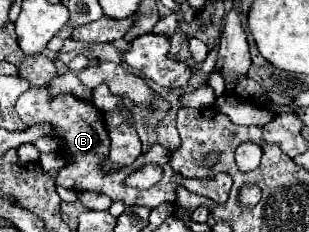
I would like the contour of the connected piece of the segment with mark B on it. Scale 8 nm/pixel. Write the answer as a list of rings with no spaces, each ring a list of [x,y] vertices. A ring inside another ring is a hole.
[[[30,87],[24,95],[20,95],[20,99],[16,101],[16,113],[20,115],[20,119],[32,127],[32,125],[52,125],[52,139],[60,139],[62,141],[62,151],[68,157],[68,165],[64,165],[58,173],[56,185],[72,189],[72,191],[96,191],[102,195],[108,195],[112,201],[122,201],[126,205],[142,205],[148,209],[158,207],[160,203],[174,203],[176,201],[176,189],[182,185],[184,177],[176,171],[172,171],[170,165],[170,151],[162,145],[152,145],[146,153],[142,153],[132,165],[128,167],[118,167],[110,173],[104,171],[104,161],[108,159],[108,151],[110,151],[110,135],[104,123],[104,115],[102,111],[86,99],[78,99],[74,95],[50,95],[46,87]],[[146,163],[158,163],[164,169],[164,177],[160,179],[160,183],[156,183],[152,189],[148,191],[136,191],[126,187],[122,181],[126,175],[130,175],[132,171],[140,169]]]

